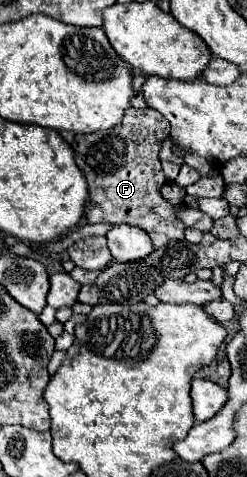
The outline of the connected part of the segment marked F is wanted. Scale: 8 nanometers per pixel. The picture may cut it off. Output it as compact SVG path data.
M129 108L121 120L121 124L109 128L109 130L99 130L93 134L77 134L75 142L71 144L75 150L75 162L87 176L89 184L89 202L85 206L85 216L89 224L135 224L141 226L143 230L165 234L169 240L183 240L185 234L185 224L177 218L177 208L169 204L161 196L161 186L165 184L165 176L161 172L161 162L159 162L159 150L163 140L169 138L169 122L153 108Z

